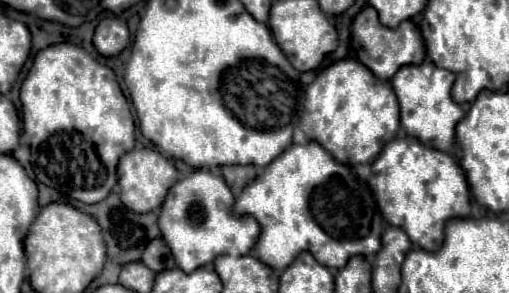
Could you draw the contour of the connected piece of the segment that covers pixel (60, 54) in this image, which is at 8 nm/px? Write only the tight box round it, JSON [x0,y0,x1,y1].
[20,44,134,204]

